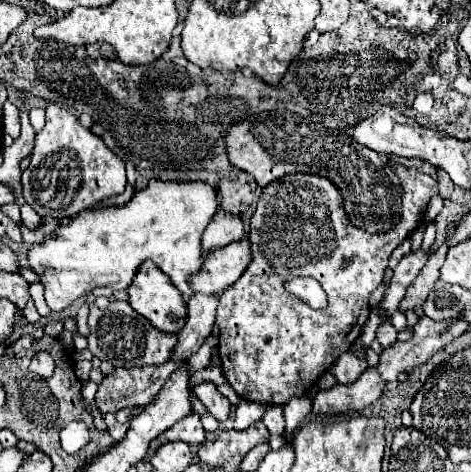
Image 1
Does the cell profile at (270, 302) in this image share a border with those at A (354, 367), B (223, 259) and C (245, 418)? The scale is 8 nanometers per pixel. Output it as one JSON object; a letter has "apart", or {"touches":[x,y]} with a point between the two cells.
{"A":{"touches":[335,360]},"B":{"touches":[246,267]},"C":{"touches":[255,401]}}

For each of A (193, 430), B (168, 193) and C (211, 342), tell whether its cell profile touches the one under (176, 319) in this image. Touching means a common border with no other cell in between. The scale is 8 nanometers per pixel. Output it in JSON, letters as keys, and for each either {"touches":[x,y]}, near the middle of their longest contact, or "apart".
{"A":"apart","B":{"touches":[162,272]},"C":"apart"}

